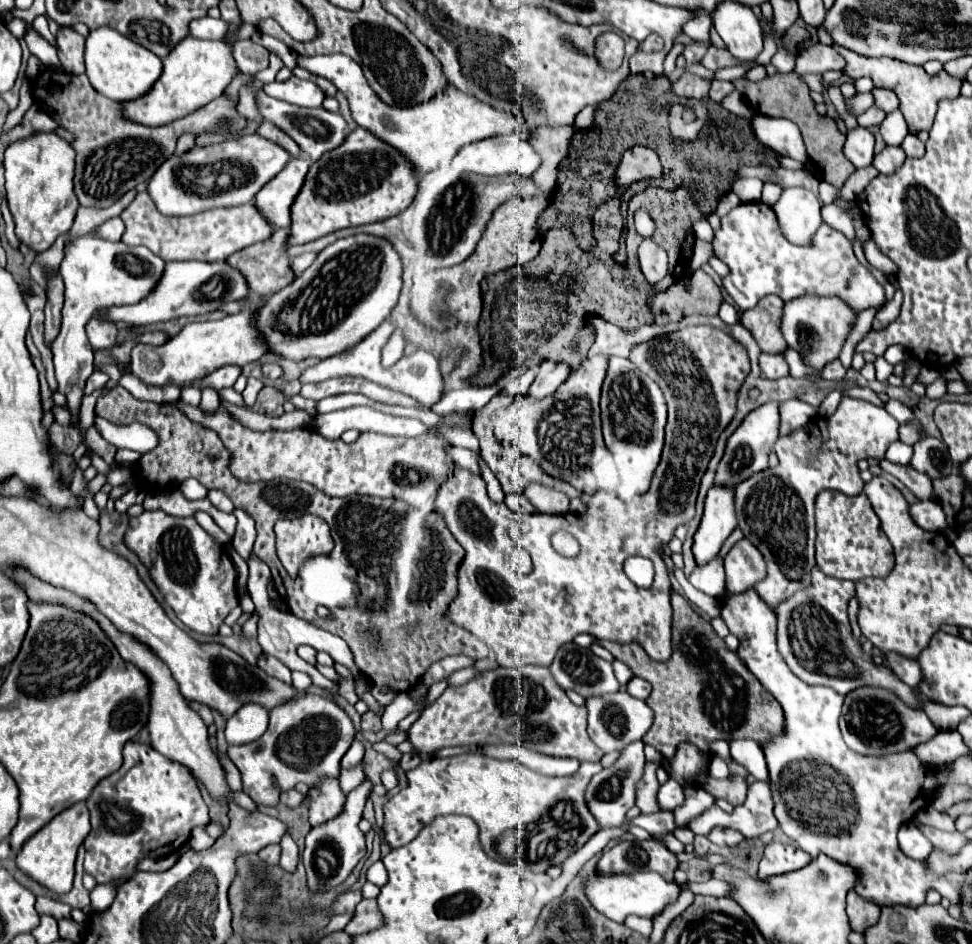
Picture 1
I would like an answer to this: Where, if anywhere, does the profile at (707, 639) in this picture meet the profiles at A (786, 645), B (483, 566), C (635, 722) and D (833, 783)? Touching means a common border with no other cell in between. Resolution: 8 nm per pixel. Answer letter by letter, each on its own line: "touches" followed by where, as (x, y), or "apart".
A: apart
B: touches (642, 646)
C: touches (652, 720)
D: touches (769, 692)

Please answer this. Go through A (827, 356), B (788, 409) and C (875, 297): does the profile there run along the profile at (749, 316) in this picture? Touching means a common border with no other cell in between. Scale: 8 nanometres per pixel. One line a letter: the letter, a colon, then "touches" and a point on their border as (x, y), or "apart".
A: touches (778, 326)
B: apart
C: touches (763, 297)

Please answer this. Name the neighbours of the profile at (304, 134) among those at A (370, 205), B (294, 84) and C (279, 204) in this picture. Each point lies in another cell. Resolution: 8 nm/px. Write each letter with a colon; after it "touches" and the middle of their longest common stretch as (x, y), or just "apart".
A: touches (332, 149)
B: touches (288, 101)
C: touches (307, 156)

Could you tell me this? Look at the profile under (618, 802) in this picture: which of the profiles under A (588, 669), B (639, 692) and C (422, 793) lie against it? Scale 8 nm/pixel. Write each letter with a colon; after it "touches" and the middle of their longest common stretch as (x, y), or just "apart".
A: apart
B: apart
C: touches (585, 799)

